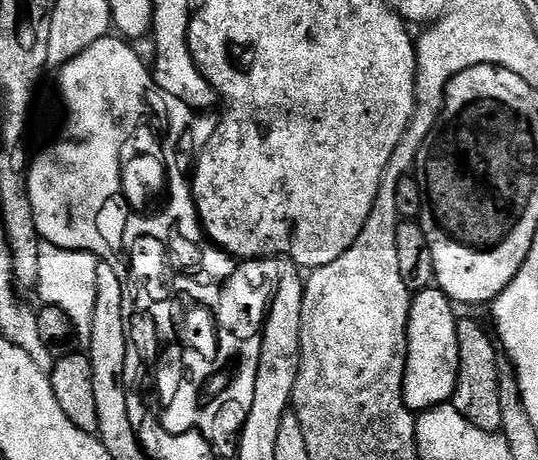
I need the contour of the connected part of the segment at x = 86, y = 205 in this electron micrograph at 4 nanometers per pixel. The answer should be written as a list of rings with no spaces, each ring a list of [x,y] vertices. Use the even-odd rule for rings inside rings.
[[[106,36],[100,38],[95,44],[91,44],[91,48],[87,48],[79,54],[79,56],[73,58],[66,64],[66,66],[60,67],[59,74],[61,74],[61,102],[65,105],[65,138],[61,138],[49,151],[45,154],[45,159],[42,162],[34,161],[29,168],[29,195],[31,196],[31,212],[35,216],[35,228],[37,233],[41,235],[44,241],[51,243],[53,246],[58,246],[64,250],[86,250],[89,254],[96,254],[98,259],[107,260],[111,258],[110,248],[119,236],[119,216],[127,217],[131,215],[135,210],[132,206],[121,204],[121,201],[117,197],[120,187],[118,179],[118,167],[121,161],[118,159],[120,154],[120,148],[122,143],[125,142],[125,138],[128,138],[129,134],[133,134],[133,130],[138,131],[137,145],[140,146],[140,158],[137,161],[143,168],[143,178],[151,178],[149,184],[148,193],[152,195],[152,213],[160,214],[169,210],[171,201],[166,197],[173,196],[173,176],[171,176],[171,162],[180,164],[180,171],[187,174],[189,170],[188,163],[196,159],[197,154],[200,153],[206,146],[206,144],[213,138],[217,131],[218,119],[216,117],[209,120],[201,117],[195,112],[180,112],[181,114],[149,114],[149,101],[153,97],[159,94],[157,85],[153,82],[153,75],[147,62],[144,62],[135,51],[132,50],[130,43],[126,39],[120,36]]]

